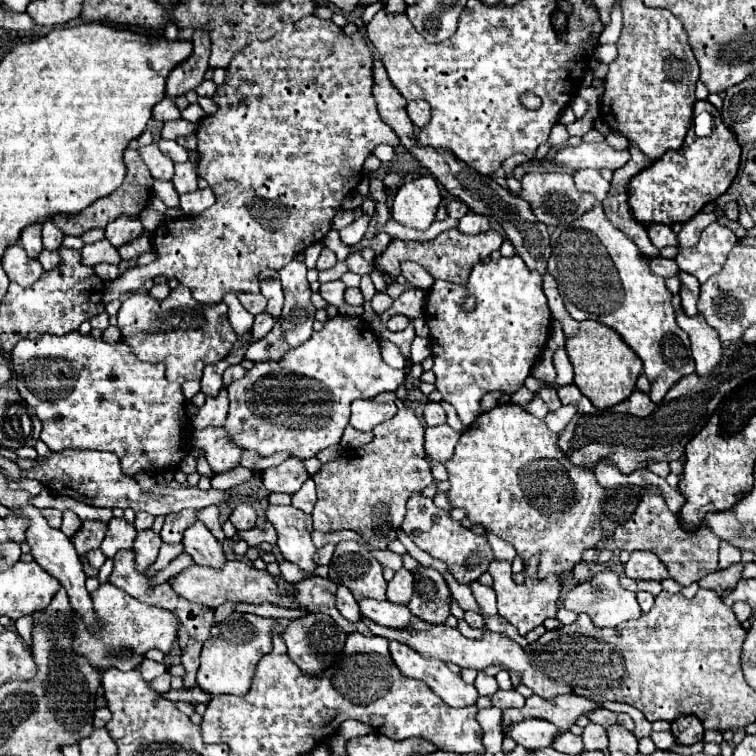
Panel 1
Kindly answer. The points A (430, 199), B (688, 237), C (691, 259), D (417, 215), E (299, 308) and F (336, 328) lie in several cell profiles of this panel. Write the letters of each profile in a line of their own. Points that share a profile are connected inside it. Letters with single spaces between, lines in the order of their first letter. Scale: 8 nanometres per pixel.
A D
B
C
E
F

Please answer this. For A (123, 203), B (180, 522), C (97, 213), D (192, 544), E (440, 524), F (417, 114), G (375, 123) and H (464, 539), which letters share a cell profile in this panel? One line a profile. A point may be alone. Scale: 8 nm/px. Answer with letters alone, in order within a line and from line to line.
A C
B
D
E H
F
G

